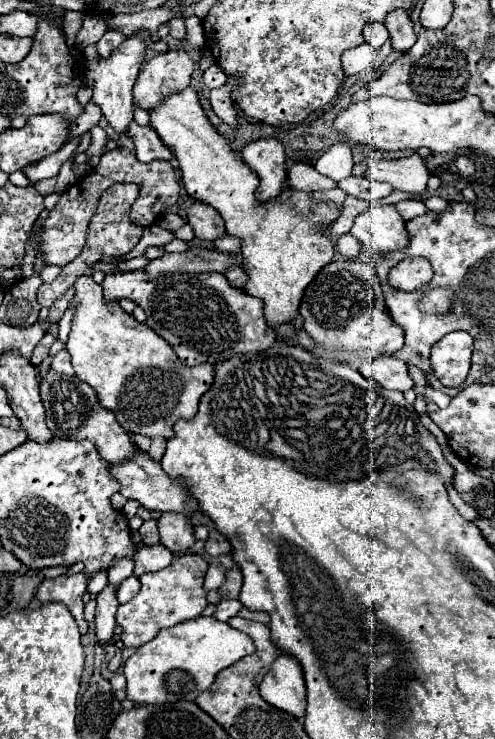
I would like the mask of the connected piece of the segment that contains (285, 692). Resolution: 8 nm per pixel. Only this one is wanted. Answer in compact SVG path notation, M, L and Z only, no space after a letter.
M280 653L260 683L260 695L280 711L302 719L306 713L306 683L298 661Z

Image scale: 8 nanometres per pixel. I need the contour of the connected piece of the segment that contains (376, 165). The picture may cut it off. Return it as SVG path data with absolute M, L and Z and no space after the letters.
M418 153L406 159L378 159L372 161L366 169L366 177L374 181L390 183L394 189L408 191L414 195L426 193L428 173L424 161Z

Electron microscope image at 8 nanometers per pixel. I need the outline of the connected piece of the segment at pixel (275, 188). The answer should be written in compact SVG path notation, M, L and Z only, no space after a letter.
M264 137L248 143L242 149L242 159L260 177L260 187L256 191L258 199L270 201L280 195L286 181L286 153L278 139Z

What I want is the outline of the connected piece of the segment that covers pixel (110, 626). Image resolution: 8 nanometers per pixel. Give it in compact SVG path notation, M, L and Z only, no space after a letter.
M108 583L96 595L96 635L98 635L102 647L106 647L106 641L112 639L112 635L114 635L118 605L120 603L116 599L116 587Z

